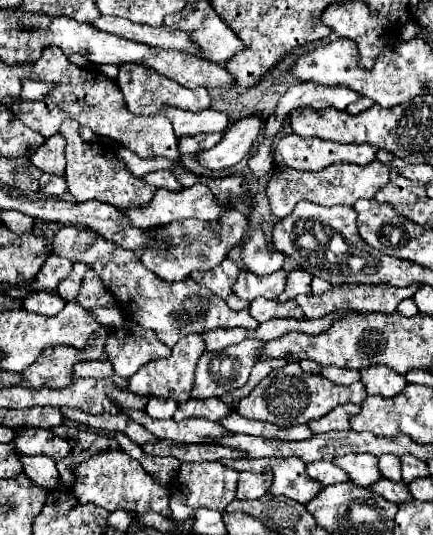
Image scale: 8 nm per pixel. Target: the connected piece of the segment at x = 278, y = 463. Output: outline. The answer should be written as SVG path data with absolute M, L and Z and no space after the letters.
M273 458L273 460L233 460L233 462L221 462L223 466L229 466L237 472L251 470L251 472L269 472L273 476L273 484L269 488L271 494L289 496L291 500L297 500L301 504L307 504L323 486L309 478L305 474L305 462L301 458Z

